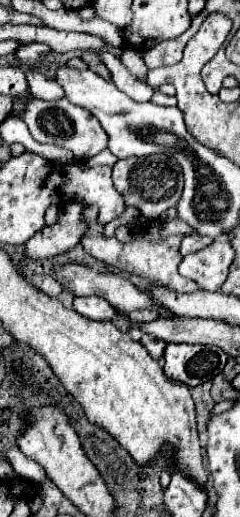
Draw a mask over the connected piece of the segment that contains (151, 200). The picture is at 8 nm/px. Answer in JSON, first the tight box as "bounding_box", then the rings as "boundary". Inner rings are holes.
{"bounding_box":[111,155,183,221],"boundary":[[[165,155],[121,159],[113,165],[111,179],[113,179],[113,187],[123,195],[125,205],[139,209],[149,221],[155,221],[163,211],[167,211],[169,207],[175,207],[183,191],[181,167],[177,167],[177,161]]]}

